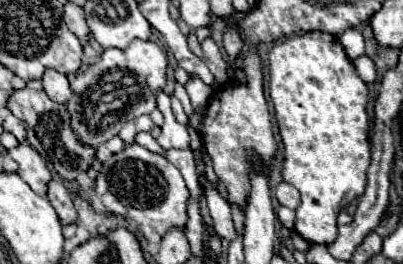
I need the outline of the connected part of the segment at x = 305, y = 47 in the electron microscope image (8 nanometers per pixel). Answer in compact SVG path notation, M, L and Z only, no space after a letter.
M310 31L294 39L276 43L270 51L270 97L276 111L276 121L284 141L284 171L286 183L294 185L302 195L302 205L296 209L294 229L308 241L330 245L338 237L336 217L342 207L366 191L366 173L370 167L370 117L366 113L368 87L356 75L356 69L336 35Z

